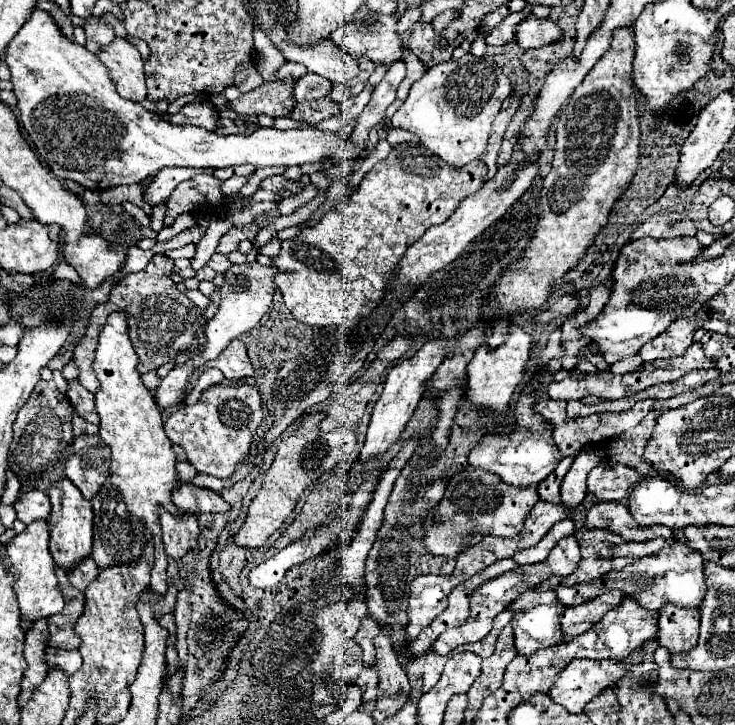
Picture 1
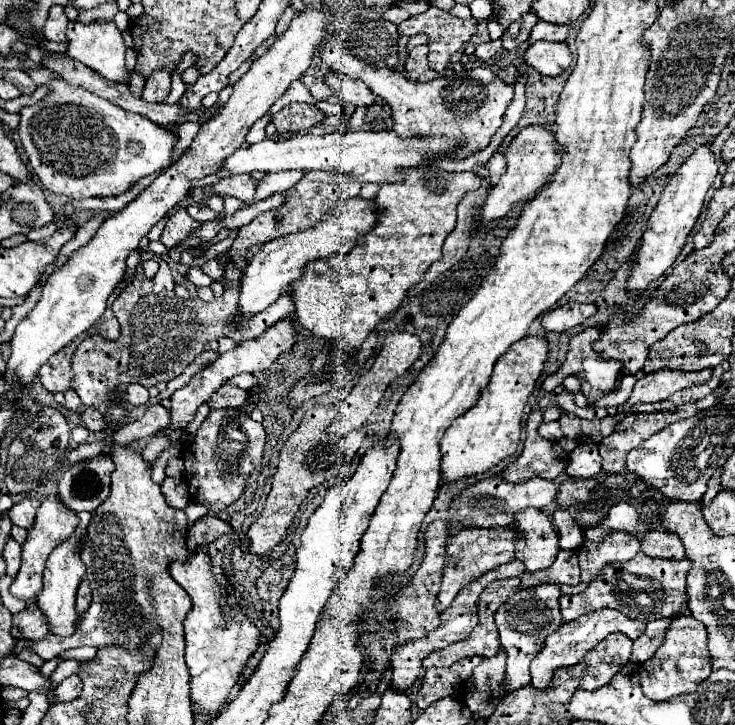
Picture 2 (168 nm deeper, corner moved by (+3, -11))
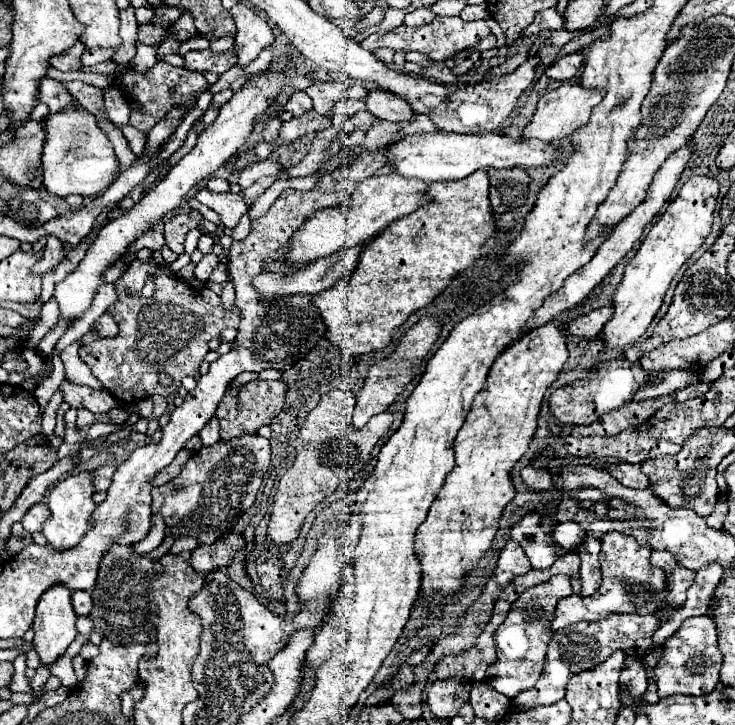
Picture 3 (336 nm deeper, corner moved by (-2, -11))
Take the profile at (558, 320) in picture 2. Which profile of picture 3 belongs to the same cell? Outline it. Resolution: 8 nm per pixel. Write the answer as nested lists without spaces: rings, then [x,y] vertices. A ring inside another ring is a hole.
[[[612,306],[590,310],[588,314],[572,320],[566,328],[570,334],[580,336],[580,338],[594,338],[602,330],[602,326],[612,318]]]

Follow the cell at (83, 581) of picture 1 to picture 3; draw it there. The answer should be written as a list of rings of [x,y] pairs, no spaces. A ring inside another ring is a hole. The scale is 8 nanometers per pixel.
[[[72,592],[72,606],[76,614],[88,614],[92,610],[90,592]]]

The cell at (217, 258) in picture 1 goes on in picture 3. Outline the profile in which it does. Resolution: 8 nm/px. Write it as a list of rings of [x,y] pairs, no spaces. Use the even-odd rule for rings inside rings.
[[[206,254],[206,256],[196,264],[194,276],[196,276],[198,280],[202,280],[202,282],[208,282],[208,278],[210,278],[212,270],[216,268],[216,264],[218,264],[218,256],[216,256],[216,254]]]

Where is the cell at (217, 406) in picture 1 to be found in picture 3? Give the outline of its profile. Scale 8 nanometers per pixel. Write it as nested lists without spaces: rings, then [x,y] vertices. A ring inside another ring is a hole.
[[[244,434],[240,438],[234,438],[230,442],[216,442],[214,446],[202,448],[198,454],[194,454],[182,468],[182,472],[172,478],[168,484],[160,488],[152,488],[152,514],[162,514],[164,518],[164,534],[174,536],[178,540],[180,536],[196,538],[198,544],[212,544],[226,534],[232,532],[236,520],[254,504],[256,492],[262,484],[262,478],[270,464],[270,442],[266,438],[260,438],[256,434]]]

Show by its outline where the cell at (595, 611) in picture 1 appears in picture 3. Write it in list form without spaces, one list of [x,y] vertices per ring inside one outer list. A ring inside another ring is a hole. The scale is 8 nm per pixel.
[[[612,614],[600,622],[576,622],[568,628],[554,632],[552,640],[548,642],[542,676],[538,678],[534,688],[530,688],[528,692],[520,692],[520,696],[512,700],[512,706],[534,708],[534,706],[554,704],[562,700],[566,692],[566,684],[574,674],[602,664],[616,650],[624,650],[626,654],[638,654],[638,658],[642,658],[644,652],[648,650],[648,644],[652,644],[652,632],[656,632],[656,628],[658,628],[658,618],[654,614],[646,614],[646,616]]]

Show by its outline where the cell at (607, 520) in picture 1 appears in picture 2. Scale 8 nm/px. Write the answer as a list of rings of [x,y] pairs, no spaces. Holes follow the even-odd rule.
[[[661,530],[645,532],[641,538],[641,550],[653,558],[661,558],[661,556],[669,556],[677,560],[685,558],[685,548],[679,542],[679,538],[673,536],[673,532],[661,532]]]

